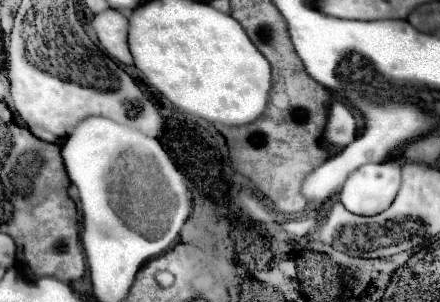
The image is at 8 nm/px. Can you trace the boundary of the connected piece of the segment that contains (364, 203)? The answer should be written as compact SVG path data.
M398 159L356 169L342 187L342 205L356 215L376 215L388 209L400 189L402 165Z

